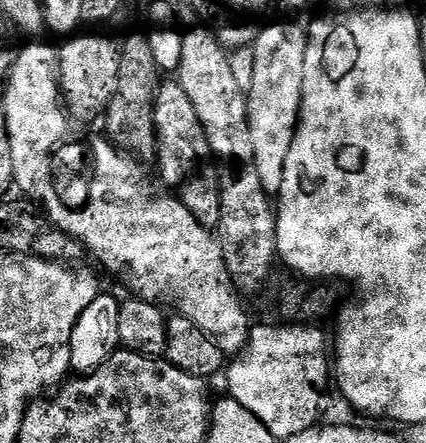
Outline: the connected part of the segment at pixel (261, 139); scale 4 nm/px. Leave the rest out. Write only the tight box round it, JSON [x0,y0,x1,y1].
[248,23,308,194]

